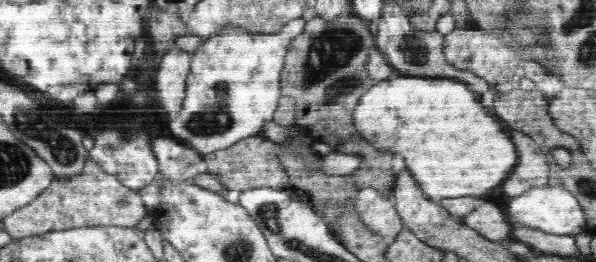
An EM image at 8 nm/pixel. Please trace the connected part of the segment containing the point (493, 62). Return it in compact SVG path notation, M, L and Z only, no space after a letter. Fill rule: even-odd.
M457 27L451 34L445 35L445 43L443 44L443 54L446 56L447 62L455 68L467 70L475 73L476 76L482 77L490 86L495 84L503 84L503 90L499 93L509 93L511 90L519 87L519 82L523 78L527 78L535 82L536 89L544 93L544 97L551 102L560 90L564 88L564 82L555 75L549 75L543 66L536 61L527 61L515 53L513 49L509 49L499 36L493 32L485 32L479 28L461 28Z

